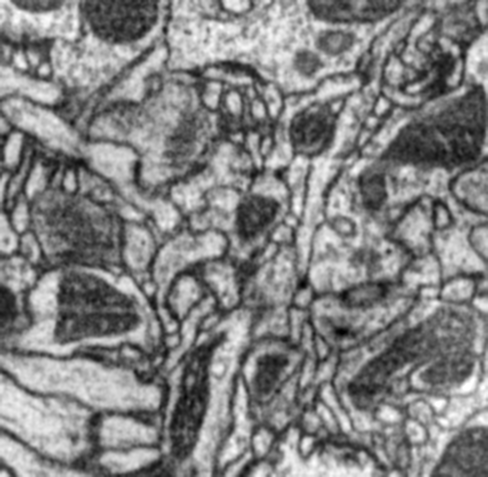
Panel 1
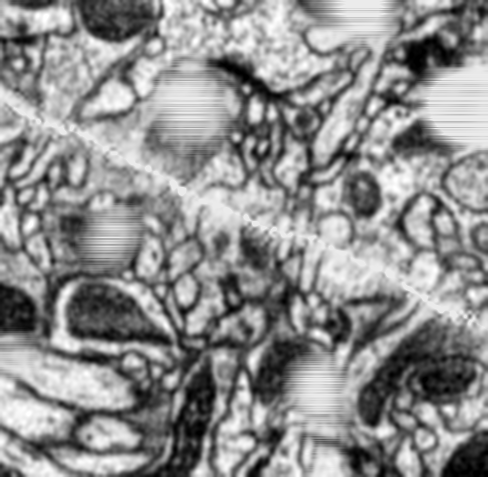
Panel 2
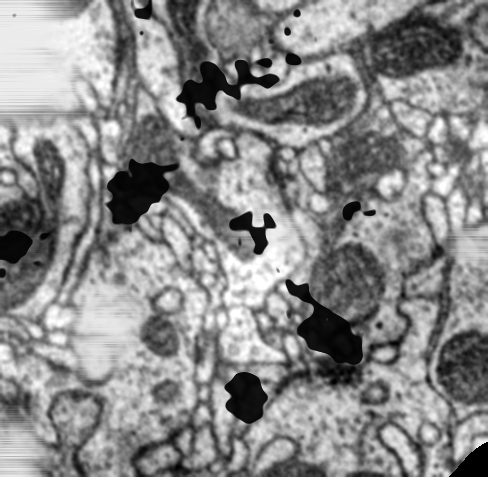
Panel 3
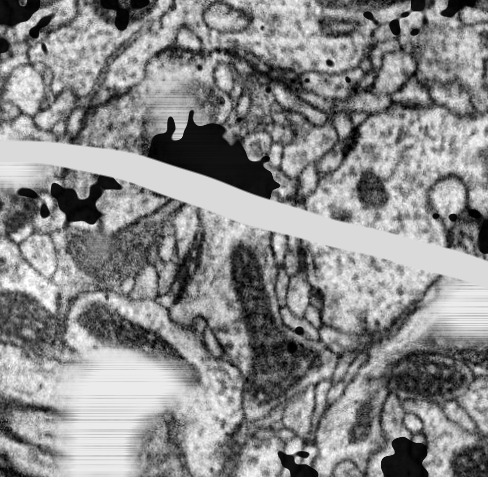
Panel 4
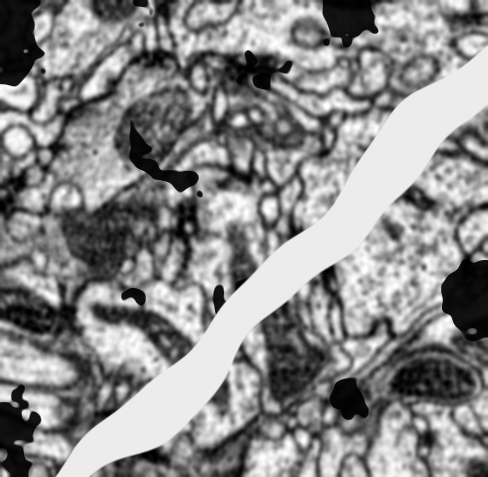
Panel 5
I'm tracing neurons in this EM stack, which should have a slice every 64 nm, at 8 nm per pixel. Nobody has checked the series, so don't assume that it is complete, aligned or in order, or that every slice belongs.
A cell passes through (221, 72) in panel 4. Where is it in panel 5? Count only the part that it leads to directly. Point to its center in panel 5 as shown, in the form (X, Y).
(199, 77)

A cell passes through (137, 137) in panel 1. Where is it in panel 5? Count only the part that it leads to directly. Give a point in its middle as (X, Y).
(111, 141)

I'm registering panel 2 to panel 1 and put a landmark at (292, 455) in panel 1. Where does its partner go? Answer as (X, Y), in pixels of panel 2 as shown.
(298, 458)

